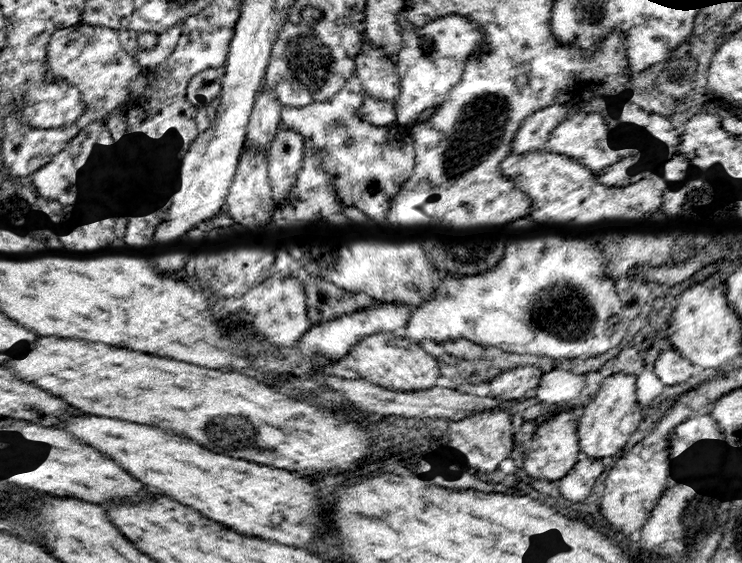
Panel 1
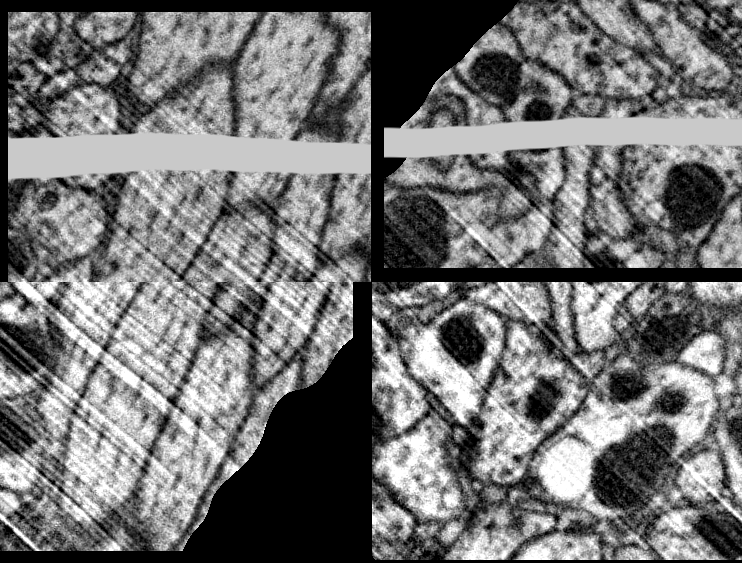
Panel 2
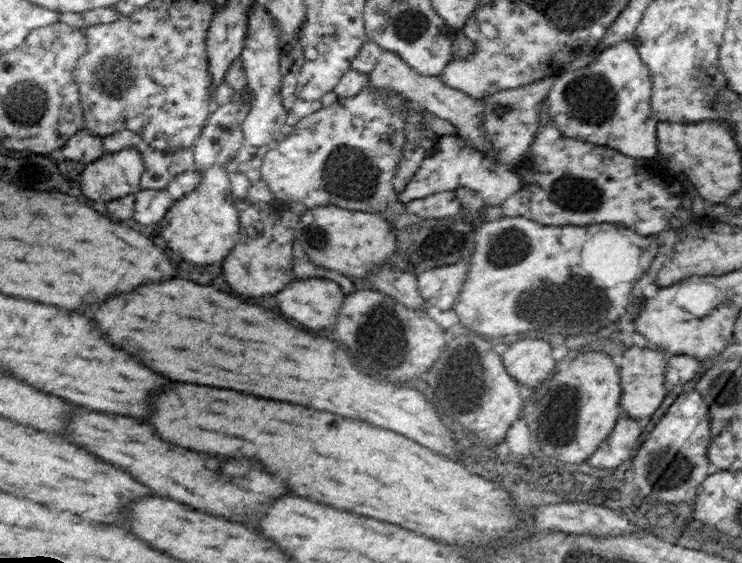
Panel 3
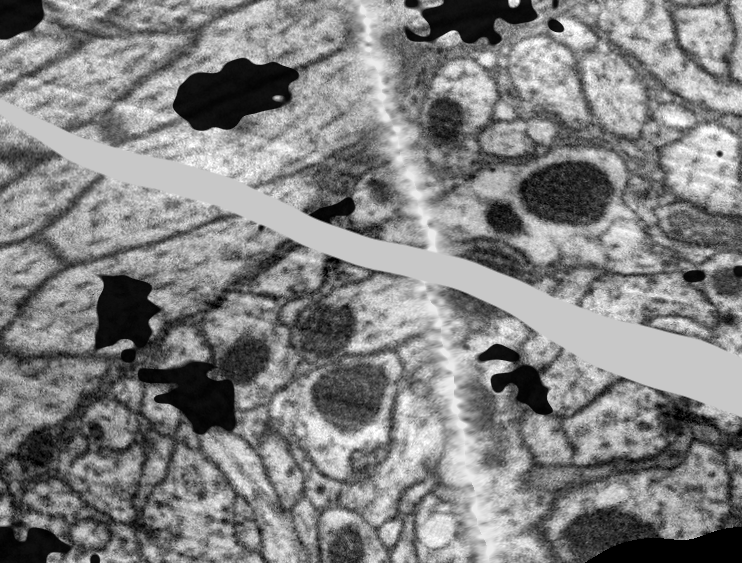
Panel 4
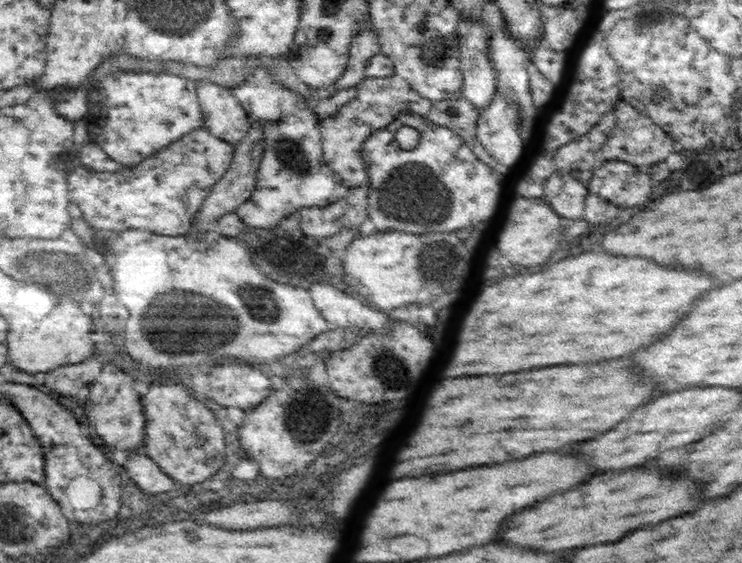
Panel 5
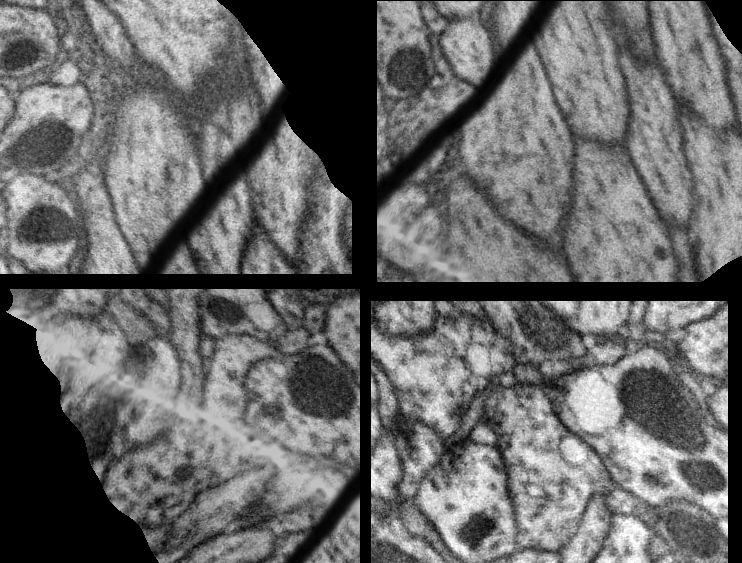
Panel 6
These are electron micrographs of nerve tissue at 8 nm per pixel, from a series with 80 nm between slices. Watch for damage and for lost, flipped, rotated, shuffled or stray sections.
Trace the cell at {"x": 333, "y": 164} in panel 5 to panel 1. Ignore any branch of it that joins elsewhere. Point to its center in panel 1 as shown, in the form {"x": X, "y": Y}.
{"x": 365, "y": 168}

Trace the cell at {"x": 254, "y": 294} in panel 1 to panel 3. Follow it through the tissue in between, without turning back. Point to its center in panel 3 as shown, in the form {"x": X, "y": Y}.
{"x": 316, "y": 304}

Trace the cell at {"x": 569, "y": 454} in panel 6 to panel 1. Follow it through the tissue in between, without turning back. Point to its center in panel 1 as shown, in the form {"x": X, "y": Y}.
{"x": 564, "y": 198}

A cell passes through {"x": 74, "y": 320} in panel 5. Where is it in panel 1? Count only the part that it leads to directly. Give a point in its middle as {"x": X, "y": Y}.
{"x": 698, "y": 323}

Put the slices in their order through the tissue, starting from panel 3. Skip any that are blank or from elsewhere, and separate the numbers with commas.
3, 2, 6, 5, 4, 1

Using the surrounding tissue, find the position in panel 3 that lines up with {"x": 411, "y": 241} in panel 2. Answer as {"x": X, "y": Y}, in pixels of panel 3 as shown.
{"x": 569, "y": 0}

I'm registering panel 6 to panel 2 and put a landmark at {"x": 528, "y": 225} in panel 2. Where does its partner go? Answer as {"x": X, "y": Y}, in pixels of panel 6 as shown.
{"x": 146, "y": 313}

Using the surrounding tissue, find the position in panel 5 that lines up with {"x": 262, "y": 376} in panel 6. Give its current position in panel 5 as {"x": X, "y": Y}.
{"x": 370, "y": 148}

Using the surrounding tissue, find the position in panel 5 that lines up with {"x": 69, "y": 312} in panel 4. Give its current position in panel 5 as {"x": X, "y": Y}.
{"x": 652, "y": 299}

